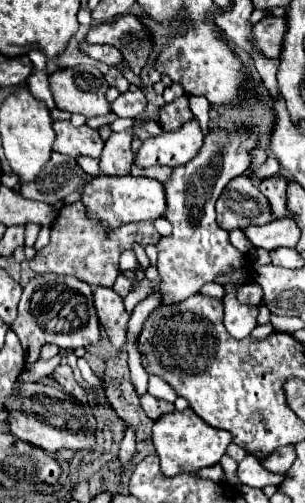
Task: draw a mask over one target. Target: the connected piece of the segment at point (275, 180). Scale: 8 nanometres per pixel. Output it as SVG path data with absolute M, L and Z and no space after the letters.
M279 174L259 182L259 190L265 194L265 198L271 202L271 214L275 218L289 218L287 214L287 180Z

